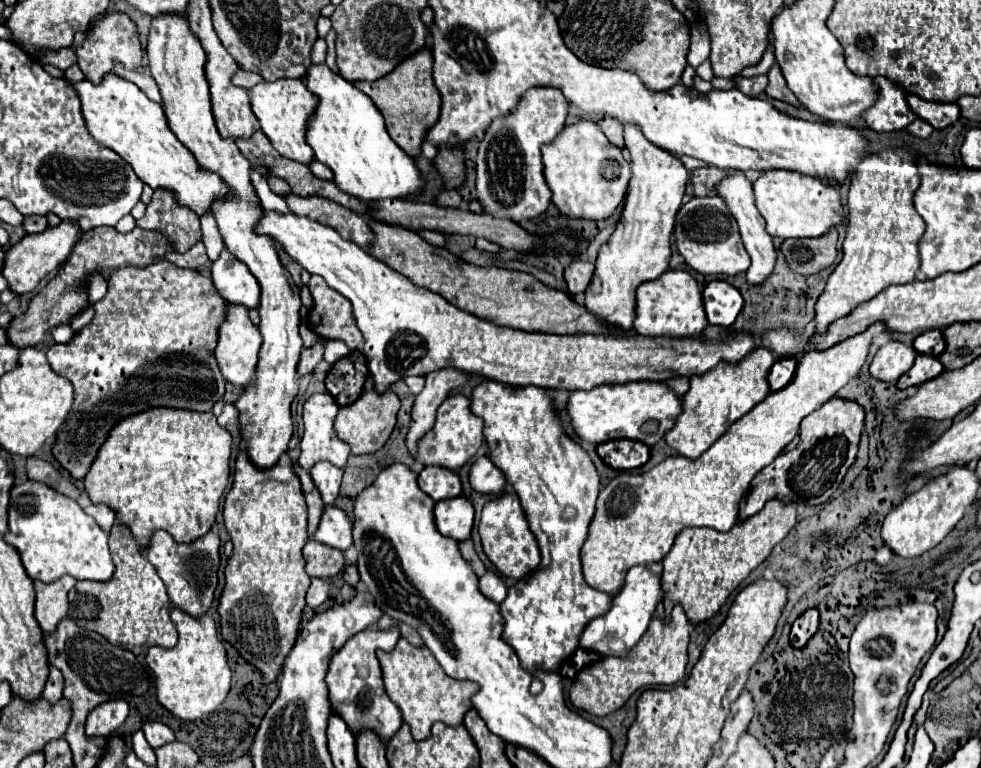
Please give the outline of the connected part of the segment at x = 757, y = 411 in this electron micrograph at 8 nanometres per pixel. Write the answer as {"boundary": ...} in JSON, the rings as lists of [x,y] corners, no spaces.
{"boundary":[[[881,322],[863,334],[825,352],[805,352],[799,358],[795,378],[781,390],[771,392],[749,414],[737,420],[707,452],[689,460],[685,456],[665,458],[645,474],[619,474],[601,492],[587,540],[581,548],[583,578],[595,590],[615,596],[629,568],[661,562],[683,528],[703,526],[727,532],[739,514],[739,500],[747,494],[753,476],[765,468],[793,440],[805,416],[831,400],[865,364],[871,338],[881,334]]]}

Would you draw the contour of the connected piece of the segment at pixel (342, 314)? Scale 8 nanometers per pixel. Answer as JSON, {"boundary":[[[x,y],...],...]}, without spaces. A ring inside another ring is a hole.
{"boundary":[[[311,276],[309,290],[313,296],[313,308],[309,310],[309,328],[327,340],[341,340],[351,350],[359,350],[363,334],[353,322],[353,308],[347,298],[341,298],[333,288],[325,286],[323,278]]]}

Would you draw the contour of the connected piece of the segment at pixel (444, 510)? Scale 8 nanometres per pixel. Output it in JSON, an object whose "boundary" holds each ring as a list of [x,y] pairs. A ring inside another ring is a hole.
{"boundary":[[[465,496],[437,502],[433,508],[433,516],[435,516],[435,526],[443,536],[455,538],[457,542],[467,540],[471,536],[475,510]]]}

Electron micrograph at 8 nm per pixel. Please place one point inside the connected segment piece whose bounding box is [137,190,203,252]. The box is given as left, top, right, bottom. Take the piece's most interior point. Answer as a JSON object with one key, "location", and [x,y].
{"location":[181,227]}

